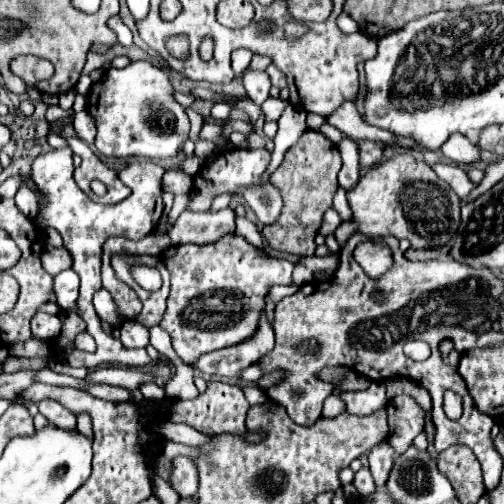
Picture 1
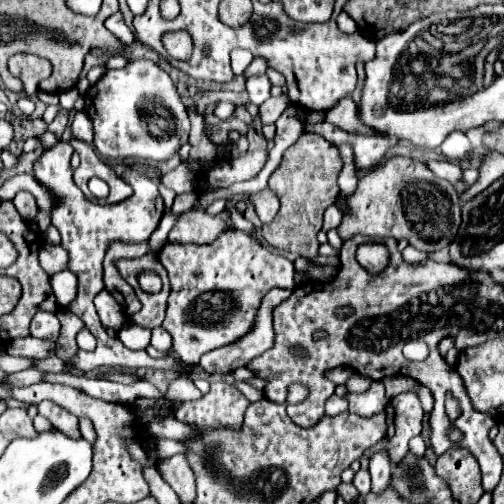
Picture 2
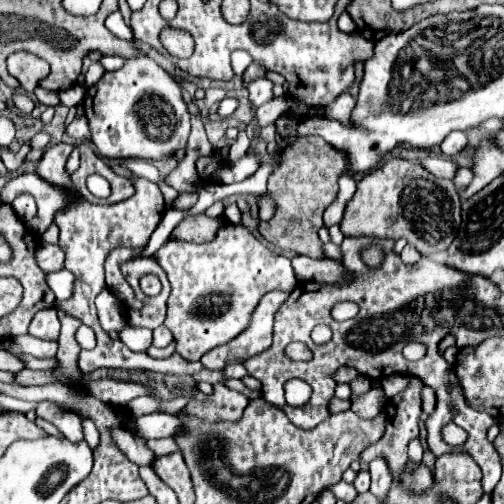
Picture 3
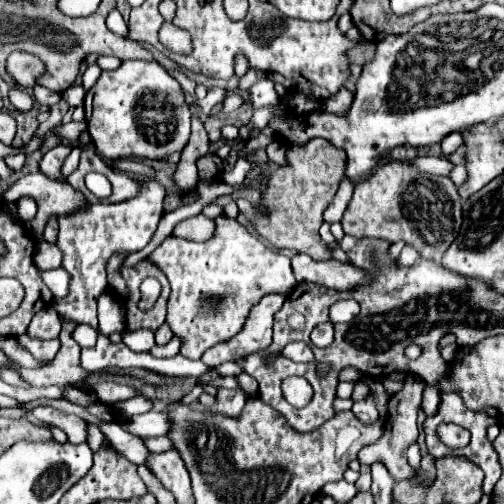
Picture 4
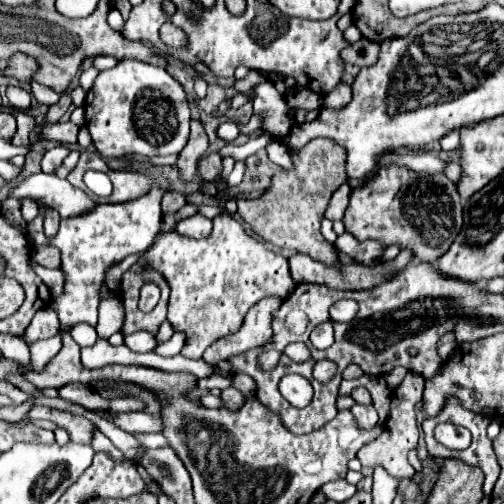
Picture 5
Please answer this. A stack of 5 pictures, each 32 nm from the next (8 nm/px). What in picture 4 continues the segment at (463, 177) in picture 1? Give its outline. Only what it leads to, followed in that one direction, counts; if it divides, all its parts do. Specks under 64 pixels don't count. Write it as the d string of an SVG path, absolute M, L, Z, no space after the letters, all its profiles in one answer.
M418 156L414 160L414 164L434 176L448 176L450 170L454 168L454 164L448 158L440 158L440 156Z

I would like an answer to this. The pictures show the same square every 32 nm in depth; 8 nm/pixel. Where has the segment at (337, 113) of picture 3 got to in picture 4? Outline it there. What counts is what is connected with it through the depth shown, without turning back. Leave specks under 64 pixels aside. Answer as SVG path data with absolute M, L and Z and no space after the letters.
M342 88L340 94L336 96L336 100L330 98L328 102L324 102L322 110L328 112L328 114L334 114L334 116L346 116L346 112L348 112L350 106L352 106L352 100L354 100L354 96L350 94L350 90Z

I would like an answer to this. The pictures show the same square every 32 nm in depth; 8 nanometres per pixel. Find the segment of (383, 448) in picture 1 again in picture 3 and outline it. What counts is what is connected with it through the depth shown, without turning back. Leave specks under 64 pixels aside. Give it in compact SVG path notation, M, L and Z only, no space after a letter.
M380 456L376 460L372 460L370 462L370 476L372 476L370 492L376 494L378 498L384 498L392 486L392 472L388 468L388 462Z

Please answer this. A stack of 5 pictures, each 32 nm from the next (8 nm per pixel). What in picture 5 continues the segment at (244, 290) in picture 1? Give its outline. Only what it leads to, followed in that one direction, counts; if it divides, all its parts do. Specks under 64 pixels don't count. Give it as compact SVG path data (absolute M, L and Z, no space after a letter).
M222 212L220 216L214 218L214 230L208 238L204 240L194 240L188 236L180 236L176 232L166 232L160 234L154 242L154 246L144 254L140 262L132 266L132 270L142 270L142 268L154 268L164 274L164 278L170 284L170 302L168 302L168 322L176 332L186 334L186 344L182 348L182 356L186 358L202 358L204 350L208 344L214 344L220 340L220 336L230 336L232 332L240 330L240 324L244 322L246 312L262 298L266 296L280 296L286 298L296 282L290 276L288 268L288 258L268 250L260 240L254 240L248 236L238 220Z

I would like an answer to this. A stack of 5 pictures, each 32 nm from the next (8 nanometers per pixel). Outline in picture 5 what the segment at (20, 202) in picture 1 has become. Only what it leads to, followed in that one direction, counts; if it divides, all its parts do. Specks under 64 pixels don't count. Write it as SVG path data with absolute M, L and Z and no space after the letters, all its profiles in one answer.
M24 198L24 200L22 200L20 210L22 210L22 218L24 218L26 222L32 222L32 220L36 218L36 214L38 214L38 206L36 206L36 202L30 200L30 198Z

